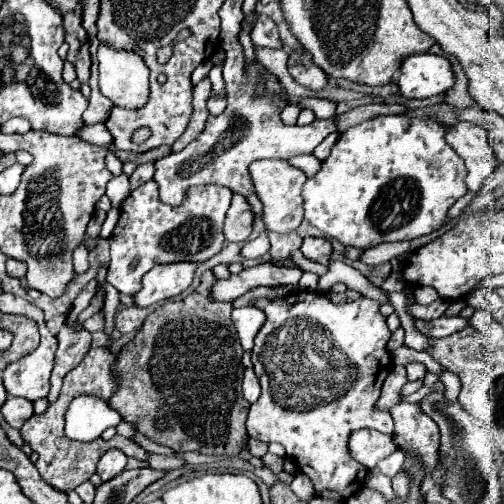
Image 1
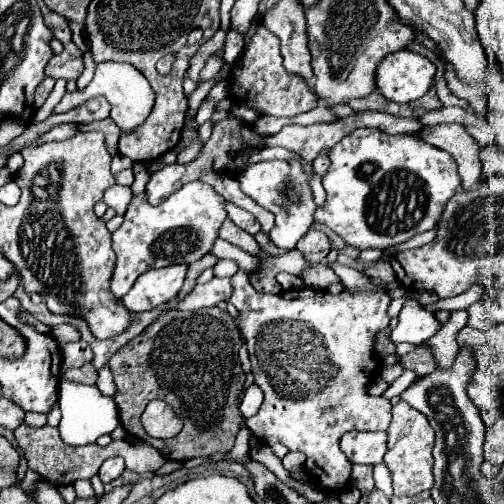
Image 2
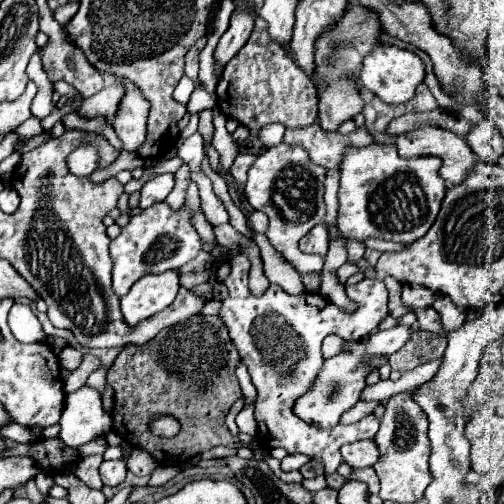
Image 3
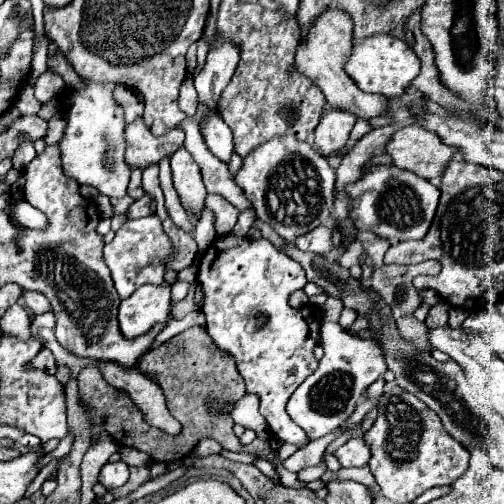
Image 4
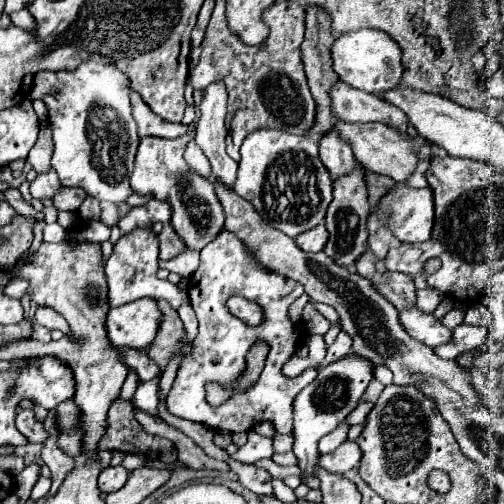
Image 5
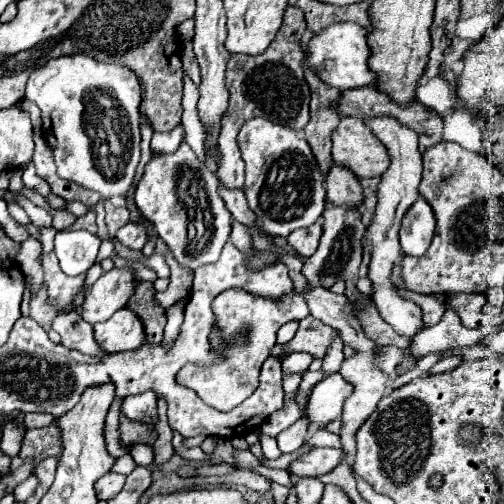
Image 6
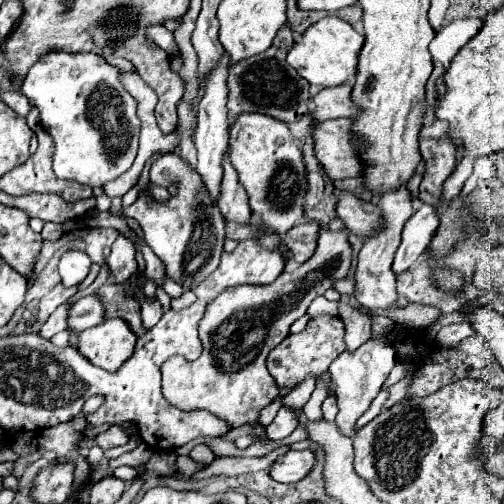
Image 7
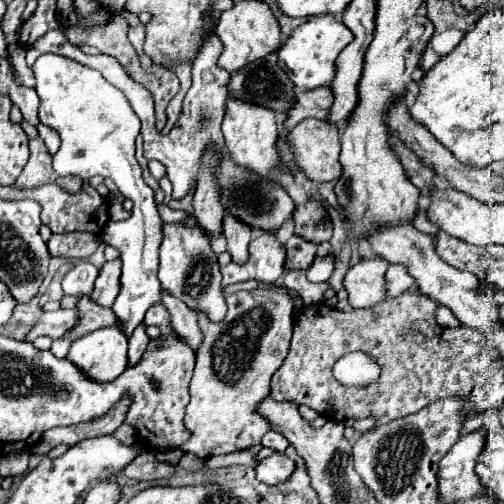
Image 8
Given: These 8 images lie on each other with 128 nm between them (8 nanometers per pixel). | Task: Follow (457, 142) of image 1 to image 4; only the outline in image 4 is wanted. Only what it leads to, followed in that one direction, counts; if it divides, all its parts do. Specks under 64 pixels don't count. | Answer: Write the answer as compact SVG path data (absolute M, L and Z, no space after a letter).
M420 124L404 126L390 138L386 152L398 168L406 168L428 180L438 180L444 168L458 152L454 146L444 144L436 132L426 130Z

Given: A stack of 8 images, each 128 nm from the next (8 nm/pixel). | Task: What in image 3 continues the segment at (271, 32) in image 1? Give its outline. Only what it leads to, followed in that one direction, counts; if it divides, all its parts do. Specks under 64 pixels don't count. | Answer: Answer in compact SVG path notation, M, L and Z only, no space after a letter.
M256 18L256 26L240 50L224 68L218 82L218 106L228 118L238 120L250 128L250 138L240 146L240 152L258 152L262 148L256 138L258 128L270 122L282 122L284 126L308 126L318 118L316 84L308 80L302 68L288 56L288 52L270 40L266 22Z

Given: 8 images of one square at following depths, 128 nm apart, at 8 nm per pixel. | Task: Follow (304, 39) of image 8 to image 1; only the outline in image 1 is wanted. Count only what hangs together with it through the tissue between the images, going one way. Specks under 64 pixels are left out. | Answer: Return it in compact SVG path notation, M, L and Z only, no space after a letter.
M416 54L404 60L398 86L406 98L430 98L448 92L454 84L454 70L448 58Z

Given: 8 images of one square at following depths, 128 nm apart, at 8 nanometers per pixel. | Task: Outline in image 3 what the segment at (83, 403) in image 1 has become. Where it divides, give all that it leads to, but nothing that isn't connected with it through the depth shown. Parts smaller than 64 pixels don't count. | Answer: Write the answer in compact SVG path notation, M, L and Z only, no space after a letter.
M90 386L66 392L60 418L59 438L70 448L78 448L92 438L112 430L112 414L104 410L102 396Z

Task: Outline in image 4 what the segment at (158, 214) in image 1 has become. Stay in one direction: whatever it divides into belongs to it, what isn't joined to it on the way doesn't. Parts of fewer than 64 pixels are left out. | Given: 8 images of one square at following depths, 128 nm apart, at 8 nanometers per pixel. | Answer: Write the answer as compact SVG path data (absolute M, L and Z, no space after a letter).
M150 214L146 218L128 220L114 236L110 244L104 246L104 260L112 272L114 286L120 298L128 298L142 284L160 284L164 282L164 272L168 262L176 256L176 248L170 236L162 228L162 220L158 214Z

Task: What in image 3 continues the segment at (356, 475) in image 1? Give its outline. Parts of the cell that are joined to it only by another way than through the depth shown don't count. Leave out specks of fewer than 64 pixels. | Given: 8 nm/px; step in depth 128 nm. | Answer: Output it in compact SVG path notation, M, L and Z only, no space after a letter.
M238 254L230 260L230 266L232 272L224 280L230 296L222 300L220 316L228 326L230 338L240 352L242 362L248 366L252 382L258 390L256 422L266 428L266 438L272 448L282 446L290 454L306 454L312 460L320 460L326 474L334 474L342 464L340 446L362 438L374 438L380 428L380 418L368 414L356 424L338 424L324 430L300 420L292 412L292 404L296 404L296 396L300 396L300 392L308 392L308 384L316 380L316 372L324 366L326 358L322 356L322 340L328 334L338 334L356 342L362 340L362 336L372 334L388 316L388 290L380 278L364 278L358 284L346 286L346 296L356 304L354 312L346 312L320 294L306 292L290 296L276 284L256 298L248 290L250 260L244 254Z

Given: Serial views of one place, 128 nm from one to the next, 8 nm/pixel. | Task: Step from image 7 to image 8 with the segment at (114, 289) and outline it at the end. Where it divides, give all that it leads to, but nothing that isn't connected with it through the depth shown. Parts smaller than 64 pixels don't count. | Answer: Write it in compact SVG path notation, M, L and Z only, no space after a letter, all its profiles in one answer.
M84 296L78 302L78 314L80 314L80 324L70 334L66 334L70 340L90 334L92 330L116 324L116 314L112 312L112 308L100 308L100 304L94 304L90 296Z

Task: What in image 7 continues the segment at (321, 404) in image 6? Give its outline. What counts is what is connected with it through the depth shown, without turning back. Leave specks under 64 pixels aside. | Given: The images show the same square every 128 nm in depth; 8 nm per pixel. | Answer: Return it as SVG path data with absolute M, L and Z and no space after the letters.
M332 392L326 396L326 400L322 404L322 412L324 412L324 418L328 422L334 422L334 418L338 414L338 408L336 408L336 396L332 396Z

